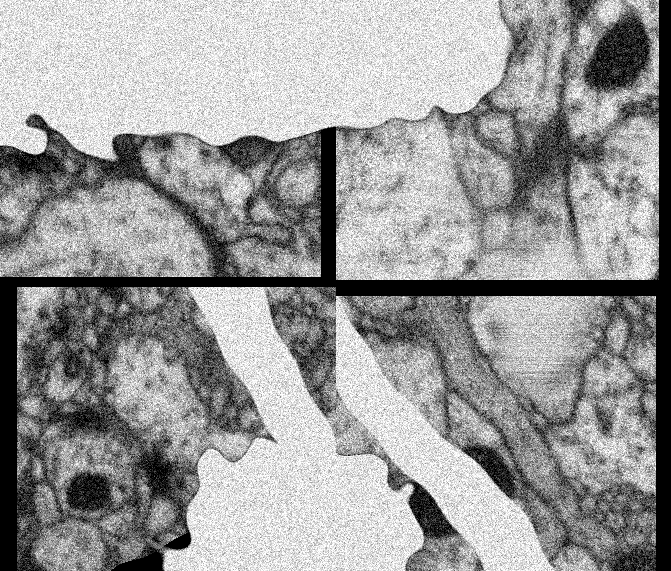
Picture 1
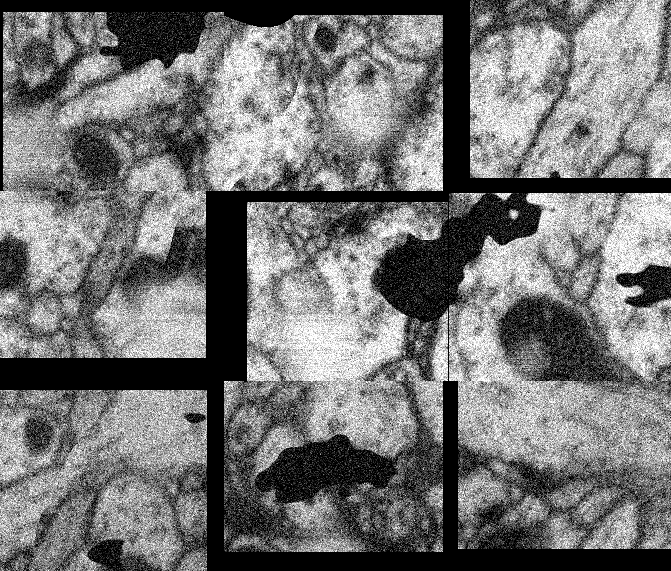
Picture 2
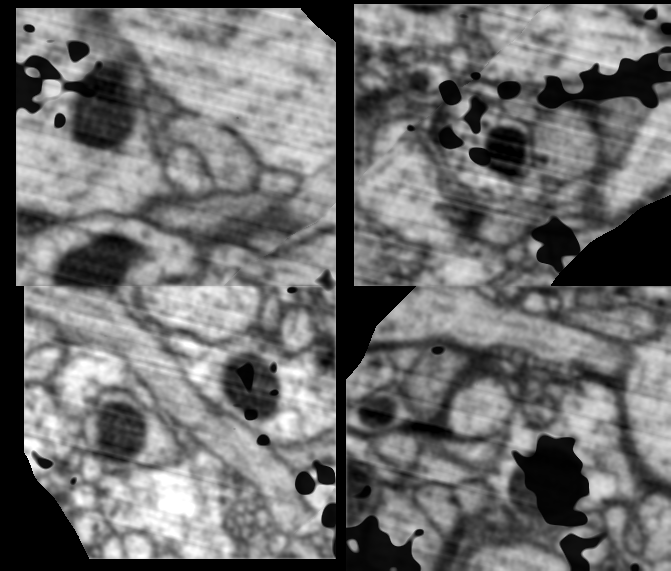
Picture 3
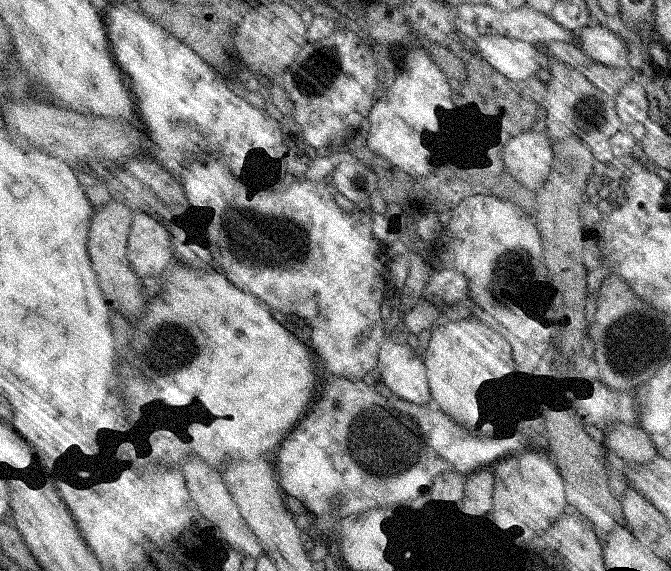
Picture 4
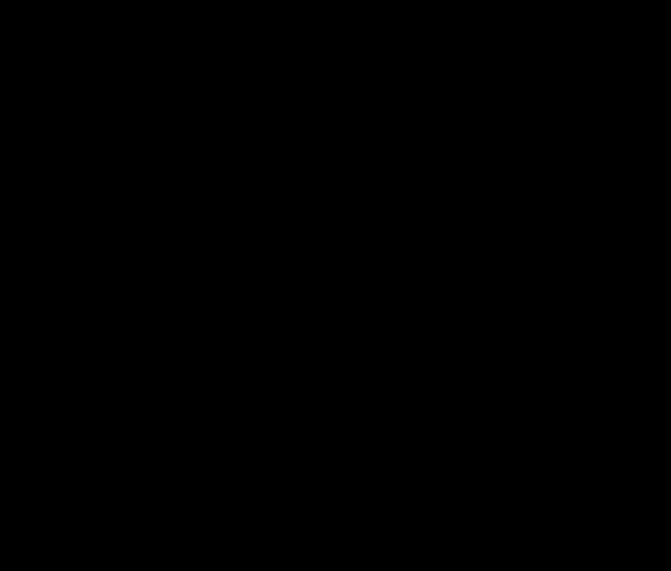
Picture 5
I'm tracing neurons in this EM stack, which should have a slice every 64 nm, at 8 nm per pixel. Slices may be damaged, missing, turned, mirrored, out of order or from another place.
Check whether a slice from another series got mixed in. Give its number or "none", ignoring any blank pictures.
none

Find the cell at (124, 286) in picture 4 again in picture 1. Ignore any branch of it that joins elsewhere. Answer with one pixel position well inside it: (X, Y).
(489, 177)

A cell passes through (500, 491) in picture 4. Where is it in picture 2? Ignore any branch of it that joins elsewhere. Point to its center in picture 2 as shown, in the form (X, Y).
(137, 517)

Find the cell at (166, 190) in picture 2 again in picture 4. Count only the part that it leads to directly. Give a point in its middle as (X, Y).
(527, 158)

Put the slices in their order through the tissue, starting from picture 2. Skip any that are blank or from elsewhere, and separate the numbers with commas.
2, 1, 3, 4

